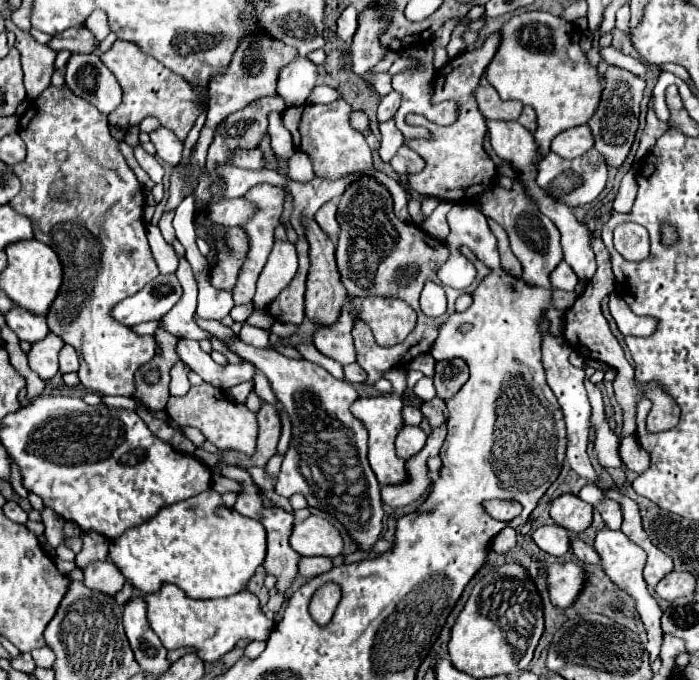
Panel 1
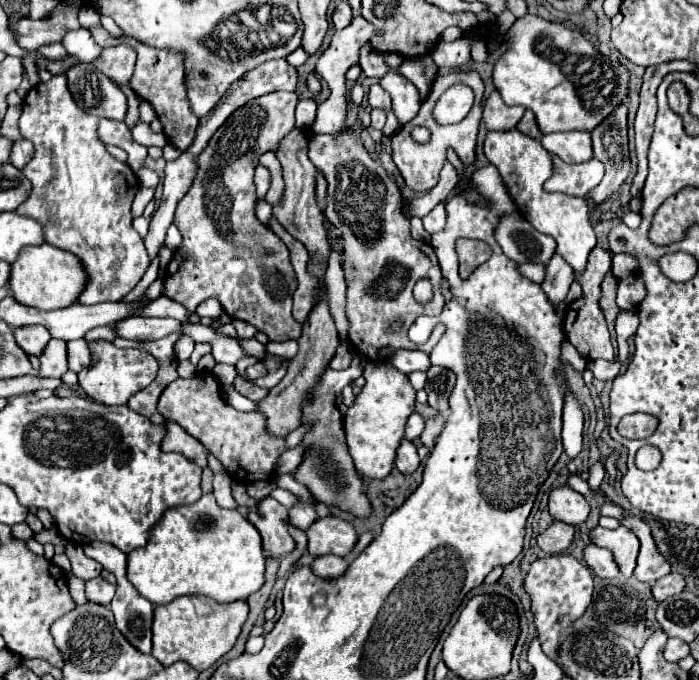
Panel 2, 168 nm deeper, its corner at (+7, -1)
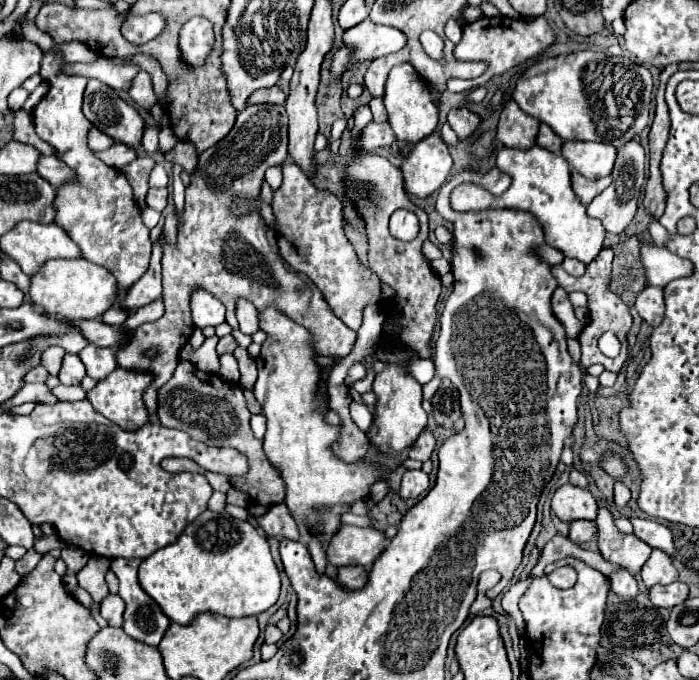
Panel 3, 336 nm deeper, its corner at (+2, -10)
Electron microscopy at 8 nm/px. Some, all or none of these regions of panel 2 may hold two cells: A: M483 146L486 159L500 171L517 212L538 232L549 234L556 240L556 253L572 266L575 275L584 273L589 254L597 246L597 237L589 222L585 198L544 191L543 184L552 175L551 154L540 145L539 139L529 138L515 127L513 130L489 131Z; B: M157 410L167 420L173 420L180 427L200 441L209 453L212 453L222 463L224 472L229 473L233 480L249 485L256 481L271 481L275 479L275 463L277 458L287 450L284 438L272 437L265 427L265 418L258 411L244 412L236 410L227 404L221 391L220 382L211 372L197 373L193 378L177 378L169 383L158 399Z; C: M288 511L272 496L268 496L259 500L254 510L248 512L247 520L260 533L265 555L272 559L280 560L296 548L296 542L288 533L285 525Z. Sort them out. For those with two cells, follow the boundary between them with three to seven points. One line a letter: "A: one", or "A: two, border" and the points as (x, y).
A: one
B: one
C: one

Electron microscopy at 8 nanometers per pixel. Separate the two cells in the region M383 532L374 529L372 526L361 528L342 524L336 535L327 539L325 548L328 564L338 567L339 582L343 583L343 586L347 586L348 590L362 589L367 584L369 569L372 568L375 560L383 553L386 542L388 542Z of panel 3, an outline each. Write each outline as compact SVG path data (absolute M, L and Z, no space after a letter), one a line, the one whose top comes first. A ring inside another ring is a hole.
M342 524L336 535L327 539L328 564L338 568L349 565L372 568L388 542L383 532L372 526L361 528Z
M359 565L342 566L338 568L339 582L348 590L362 589L367 584L369 569Z

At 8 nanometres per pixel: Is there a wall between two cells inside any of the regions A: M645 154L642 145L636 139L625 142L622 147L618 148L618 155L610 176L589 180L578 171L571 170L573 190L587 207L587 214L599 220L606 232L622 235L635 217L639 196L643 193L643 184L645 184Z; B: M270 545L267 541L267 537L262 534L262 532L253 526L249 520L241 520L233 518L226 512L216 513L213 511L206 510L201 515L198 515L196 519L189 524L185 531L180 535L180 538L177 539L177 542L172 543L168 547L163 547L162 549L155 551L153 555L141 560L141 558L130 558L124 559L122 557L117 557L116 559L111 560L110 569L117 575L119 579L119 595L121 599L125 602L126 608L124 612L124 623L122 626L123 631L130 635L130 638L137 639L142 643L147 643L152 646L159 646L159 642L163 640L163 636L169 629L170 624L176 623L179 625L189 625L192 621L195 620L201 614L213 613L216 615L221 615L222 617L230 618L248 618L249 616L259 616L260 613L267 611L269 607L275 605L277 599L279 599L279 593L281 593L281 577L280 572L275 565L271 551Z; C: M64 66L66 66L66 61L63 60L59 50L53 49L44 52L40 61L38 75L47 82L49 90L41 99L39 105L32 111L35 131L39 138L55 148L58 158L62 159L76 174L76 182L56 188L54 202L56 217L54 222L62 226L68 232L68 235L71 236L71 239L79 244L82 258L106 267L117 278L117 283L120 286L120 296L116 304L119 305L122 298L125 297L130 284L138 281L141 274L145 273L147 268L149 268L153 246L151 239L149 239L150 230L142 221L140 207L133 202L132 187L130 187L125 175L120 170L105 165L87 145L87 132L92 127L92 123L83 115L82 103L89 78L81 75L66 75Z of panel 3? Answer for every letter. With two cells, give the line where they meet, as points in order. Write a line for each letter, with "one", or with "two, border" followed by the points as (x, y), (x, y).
A: two, border (610, 176), (611, 182), (585, 205)
B: two, border (142, 560), (137, 570), (138, 582), (171, 622)
C: one

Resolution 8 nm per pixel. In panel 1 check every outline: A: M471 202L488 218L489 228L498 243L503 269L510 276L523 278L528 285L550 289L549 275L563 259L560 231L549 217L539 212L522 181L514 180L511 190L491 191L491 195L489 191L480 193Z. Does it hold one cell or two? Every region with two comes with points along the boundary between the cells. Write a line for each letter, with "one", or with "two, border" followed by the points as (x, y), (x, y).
A: two, border (488, 219), (494, 220), (506, 232), (510, 249), (520, 262), (522, 277)

